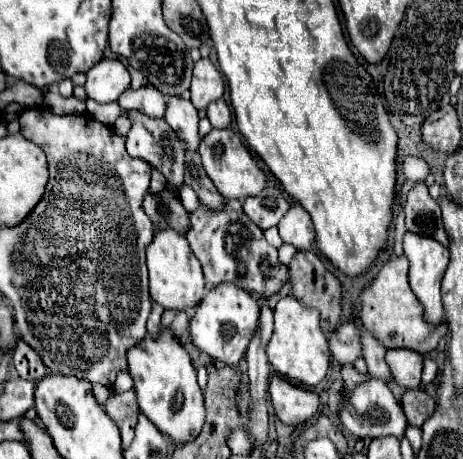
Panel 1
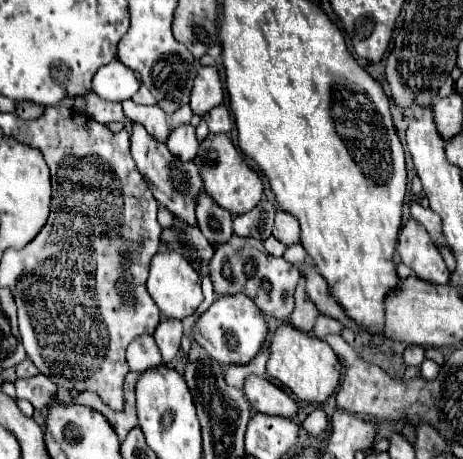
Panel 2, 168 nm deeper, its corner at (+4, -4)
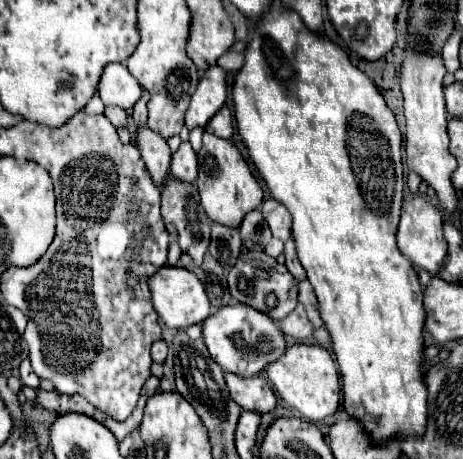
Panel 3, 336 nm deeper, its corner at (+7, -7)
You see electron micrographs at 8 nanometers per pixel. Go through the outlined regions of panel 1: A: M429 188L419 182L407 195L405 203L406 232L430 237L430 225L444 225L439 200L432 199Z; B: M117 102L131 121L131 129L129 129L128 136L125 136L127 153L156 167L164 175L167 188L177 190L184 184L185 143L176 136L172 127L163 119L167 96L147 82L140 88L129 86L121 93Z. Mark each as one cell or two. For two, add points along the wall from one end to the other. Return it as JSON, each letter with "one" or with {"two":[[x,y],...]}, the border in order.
{"A":"one","B":{"two":[[125,112],[136,109],[145,112],[149,116],[162,118]]}}

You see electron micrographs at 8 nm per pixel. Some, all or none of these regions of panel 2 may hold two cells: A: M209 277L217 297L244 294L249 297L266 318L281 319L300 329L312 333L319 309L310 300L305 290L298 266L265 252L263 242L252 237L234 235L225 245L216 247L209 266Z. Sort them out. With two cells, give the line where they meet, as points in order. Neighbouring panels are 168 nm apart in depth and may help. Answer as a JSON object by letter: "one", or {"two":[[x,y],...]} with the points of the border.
{"A":{"two":[[301,279],[295,286],[294,302],[288,321]]}}

